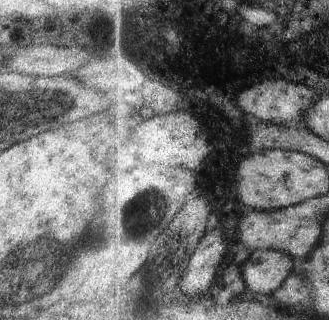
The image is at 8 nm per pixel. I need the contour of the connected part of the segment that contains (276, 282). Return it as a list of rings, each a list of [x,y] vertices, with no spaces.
[[[277,250],[253,252],[241,266],[249,291],[273,295],[292,276],[294,258]]]

